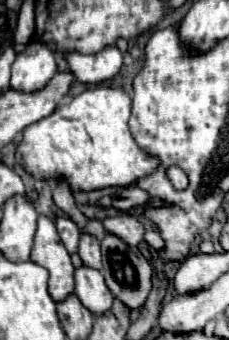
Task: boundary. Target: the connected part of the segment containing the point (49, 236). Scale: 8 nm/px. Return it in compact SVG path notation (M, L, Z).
M46 215L38 217L38 229L34 235L30 261L50 271L48 293L56 303L64 301L74 293L74 267L70 255L58 239L54 221Z

